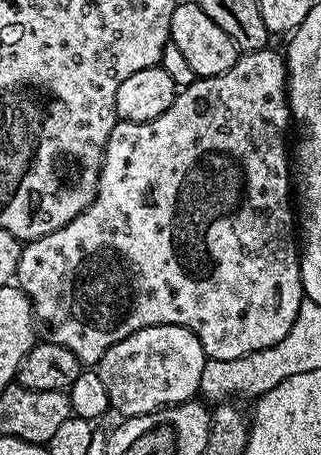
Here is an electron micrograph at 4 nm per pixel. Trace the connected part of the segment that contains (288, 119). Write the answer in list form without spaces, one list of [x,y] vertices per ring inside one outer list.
[[[266,47],[240,55],[239,61],[225,70],[225,74],[196,79],[191,82],[195,84],[176,95],[165,114],[149,122],[138,124],[119,120],[115,123],[103,150],[103,169],[99,171],[99,189],[95,192],[94,202],[77,214],[77,218],[61,226],[61,230],[26,241],[17,262],[17,287],[31,300],[35,323],[43,340],[73,350],[84,366],[95,366],[109,346],[121,342],[121,338],[129,338],[129,334],[137,330],[158,324],[188,328],[201,342],[205,355],[212,360],[241,358],[265,350],[265,346],[273,346],[289,334],[305,297],[299,265],[301,248],[297,243],[297,216],[293,211],[293,168],[289,163],[289,144],[287,148],[287,127],[293,124],[291,105],[287,102],[287,73],[284,57],[271,51]]]

